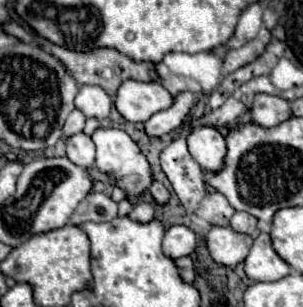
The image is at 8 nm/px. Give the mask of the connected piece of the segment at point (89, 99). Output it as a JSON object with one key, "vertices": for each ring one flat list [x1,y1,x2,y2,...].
{"vertices":[[81,86,75,106,87,116,87,118,97,118,105,120,111,110,111,96,101,88,101,86]]}

